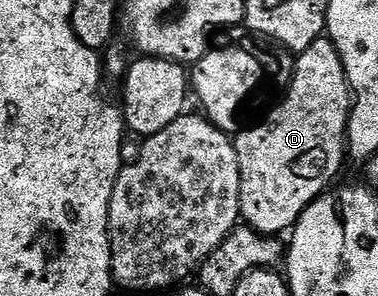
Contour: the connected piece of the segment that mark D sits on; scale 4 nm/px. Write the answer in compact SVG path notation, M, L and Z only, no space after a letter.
M328 36L317 38L312 44L308 44L306 50L301 51L297 55L294 64L294 79L290 81L290 85L285 87L284 93L281 95L282 103L271 112L267 118L263 117L257 126L251 126L249 130L243 130L241 134L234 138L234 147L236 148L236 156L240 160L240 208L242 209L240 218L247 226L251 226L257 234L269 234L271 236L282 236L287 232L293 231L298 218L308 207L327 193L328 185L338 174L338 169L342 166L342 161L348 158L348 131L350 128L350 111L352 109L352 91L350 82L346 78L346 69L342 63L340 52L334 47L333 40Z

